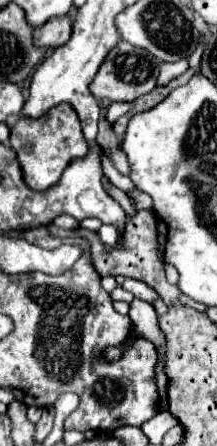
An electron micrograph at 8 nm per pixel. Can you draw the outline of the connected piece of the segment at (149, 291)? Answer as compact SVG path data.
M127 278L127 280L123 282L123 288L125 288L125 290L129 290L129 292L133 292L133 294L135 294L135 298L139 298L139 300L145 300L145 302L153 304L153 308L157 310L157 314L159 314L159 316L167 312L167 306L165 306L165 304L163 304L163 300L159 298L159 294L157 294L153 288L149 288L145 282L141 282L141 280L133 280L133 278Z

